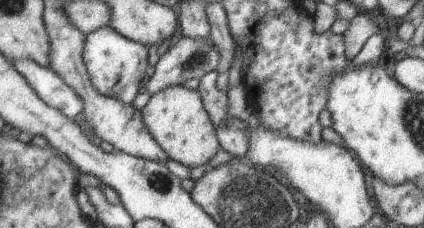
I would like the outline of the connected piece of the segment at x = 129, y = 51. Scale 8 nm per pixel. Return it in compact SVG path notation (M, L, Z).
M109 25L98 28L85 35L82 55L91 83L100 95L130 104L140 89L140 81L146 73L146 46L138 42L128 41L115 28Z

